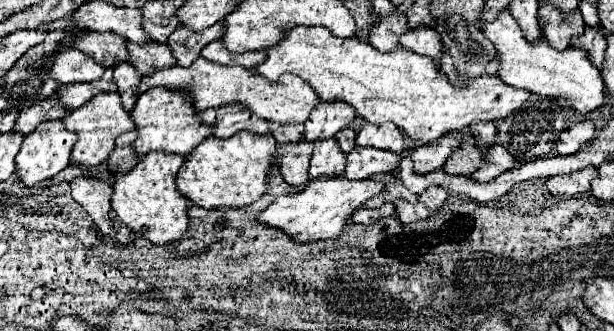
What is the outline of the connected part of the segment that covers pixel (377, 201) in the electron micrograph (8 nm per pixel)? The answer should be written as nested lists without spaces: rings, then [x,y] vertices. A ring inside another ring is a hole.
[[[383,173],[381,175],[373,175],[371,179],[381,179],[381,181],[387,183],[387,187],[381,191],[381,195],[371,197],[365,203],[365,207],[381,207],[385,203],[393,203],[395,199],[405,199],[405,201],[411,201],[411,203],[419,201],[419,195],[413,195],[399,179],[393,179],[393,175],[389,175],[389,173],[385,173],[385,175]]]

